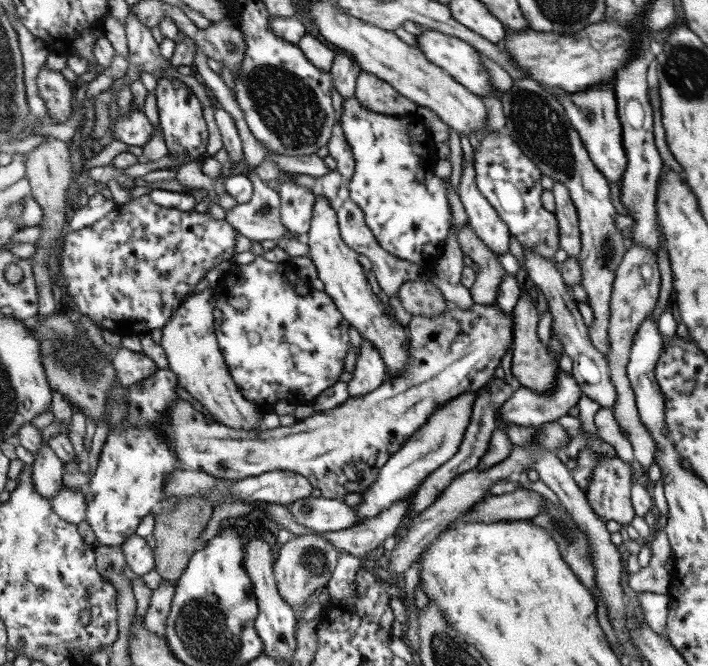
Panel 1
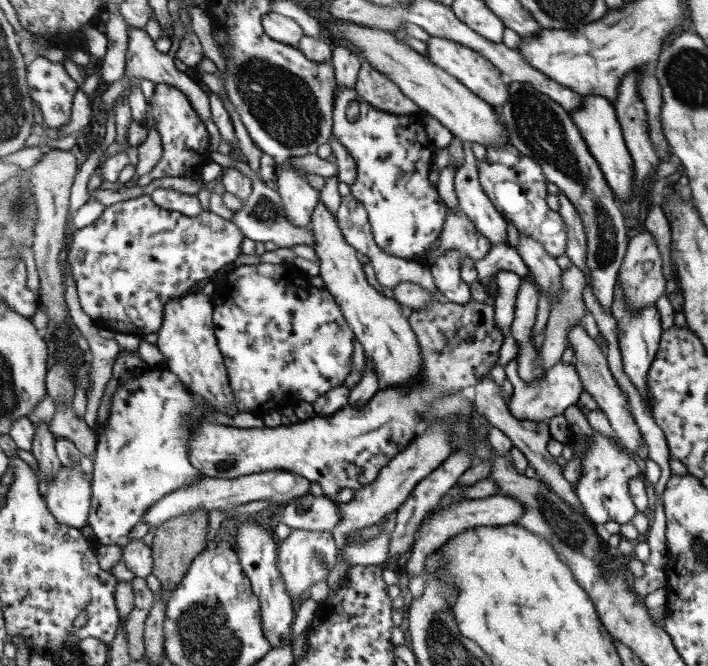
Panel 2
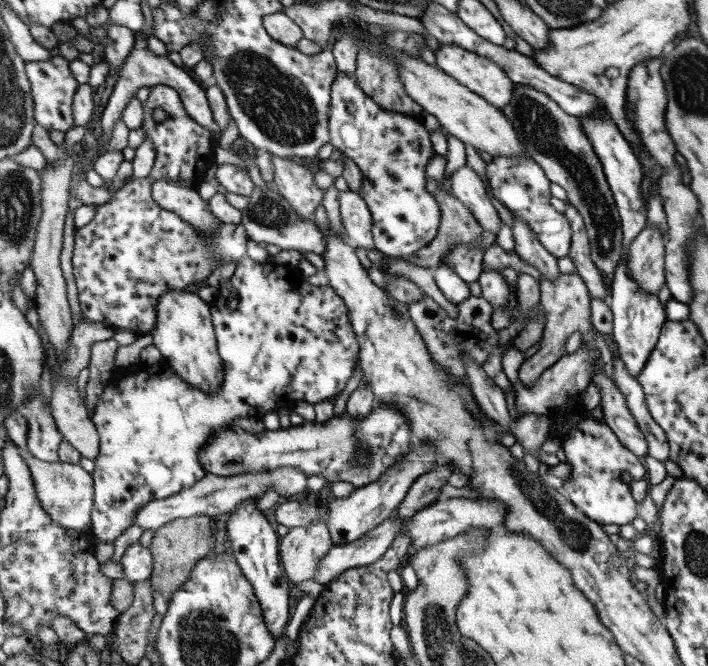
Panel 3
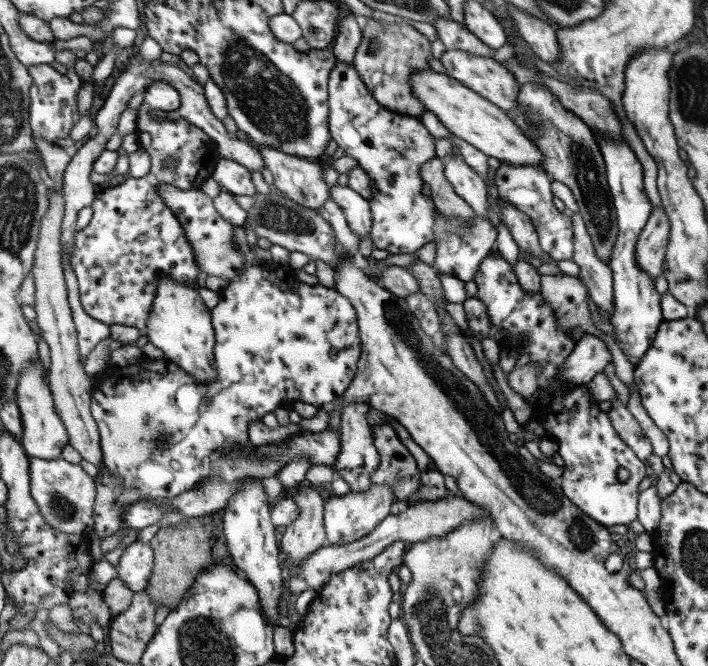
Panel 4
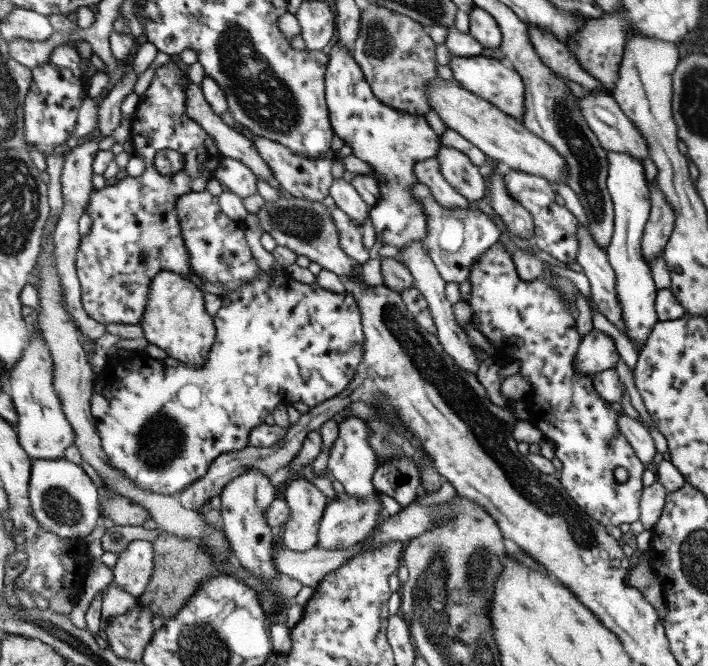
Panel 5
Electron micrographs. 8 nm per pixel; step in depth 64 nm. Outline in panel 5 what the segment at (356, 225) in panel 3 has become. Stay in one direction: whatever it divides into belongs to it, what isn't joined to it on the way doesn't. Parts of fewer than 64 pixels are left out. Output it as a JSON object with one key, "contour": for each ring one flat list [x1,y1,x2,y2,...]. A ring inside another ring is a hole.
{"contour":[[343,178,335,179,331,186,330,196,333,198,336,207,343,210,354,223,362,227,367,218,370,217,371,206,363,200,361,194,351,185,351,182]]}

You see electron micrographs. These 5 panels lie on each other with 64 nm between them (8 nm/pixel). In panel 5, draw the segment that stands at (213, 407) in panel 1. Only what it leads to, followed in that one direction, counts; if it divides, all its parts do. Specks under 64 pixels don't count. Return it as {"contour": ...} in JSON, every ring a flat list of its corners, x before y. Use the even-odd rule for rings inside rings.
{"contour":[[160,272,153,279,148,308,140,323,149,343,167,352,193,368,207,364,209,353,216,343,217,329,214,317,205,310,205,296,194,278,175,272]]}

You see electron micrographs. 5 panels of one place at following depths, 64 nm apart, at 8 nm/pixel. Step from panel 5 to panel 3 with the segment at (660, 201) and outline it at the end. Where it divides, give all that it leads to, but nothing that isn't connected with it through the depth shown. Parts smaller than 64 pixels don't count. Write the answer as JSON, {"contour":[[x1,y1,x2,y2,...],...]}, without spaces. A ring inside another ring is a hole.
{"contour":[[647,227,631,244,628,268,642,290,659,295,665,284,666,235,657,227]]}

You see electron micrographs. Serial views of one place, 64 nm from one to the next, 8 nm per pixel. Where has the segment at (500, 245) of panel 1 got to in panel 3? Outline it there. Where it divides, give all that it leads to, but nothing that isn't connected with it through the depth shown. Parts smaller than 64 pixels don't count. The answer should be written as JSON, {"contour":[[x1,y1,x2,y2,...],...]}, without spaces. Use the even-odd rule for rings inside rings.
{"contour":[[463,166,455,170,451,176,450,188,453,195,467,205,485,231,495,235,499,232,499,212,493,206,494,200,487,194,485,182,473,168]]}

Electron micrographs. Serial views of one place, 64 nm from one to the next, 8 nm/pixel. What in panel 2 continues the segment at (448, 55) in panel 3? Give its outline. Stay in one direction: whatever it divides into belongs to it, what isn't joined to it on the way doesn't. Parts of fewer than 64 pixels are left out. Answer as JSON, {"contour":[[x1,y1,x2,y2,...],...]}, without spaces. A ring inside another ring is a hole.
{"contour":[[430,36,428,56,435,64,440,65,449,74,458,78,467,88,477,93,477,96,484,97,486,101,489,101,489,104,502,108,508,102,511,96,511,82,507,83,503,79,500,69,480,52,448,38]]}

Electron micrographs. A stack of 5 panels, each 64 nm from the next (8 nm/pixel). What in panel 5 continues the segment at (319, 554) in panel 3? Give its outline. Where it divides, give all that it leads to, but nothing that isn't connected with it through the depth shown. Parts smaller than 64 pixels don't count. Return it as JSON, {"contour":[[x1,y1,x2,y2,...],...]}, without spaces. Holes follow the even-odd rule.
{"contour":[[302,477,283,485,283,498,289,501,292,515,284,525,282,544,295,552,313,550,318,546,324,512,330,503,327,496]]}

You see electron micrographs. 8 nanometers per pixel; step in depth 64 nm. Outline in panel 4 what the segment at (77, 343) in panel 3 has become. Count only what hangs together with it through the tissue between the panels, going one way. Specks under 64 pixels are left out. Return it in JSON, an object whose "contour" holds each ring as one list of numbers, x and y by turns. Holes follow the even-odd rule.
{"contour":[[71,256,63,261,65,276,68,286,69,306,73,312,73,322,75,322,78,332,80,360,87,360,87,356,99,342,103,342,105,338,111,336,111,325,100,323,87,314,83,309,80,297,79,281,72,267]]}

